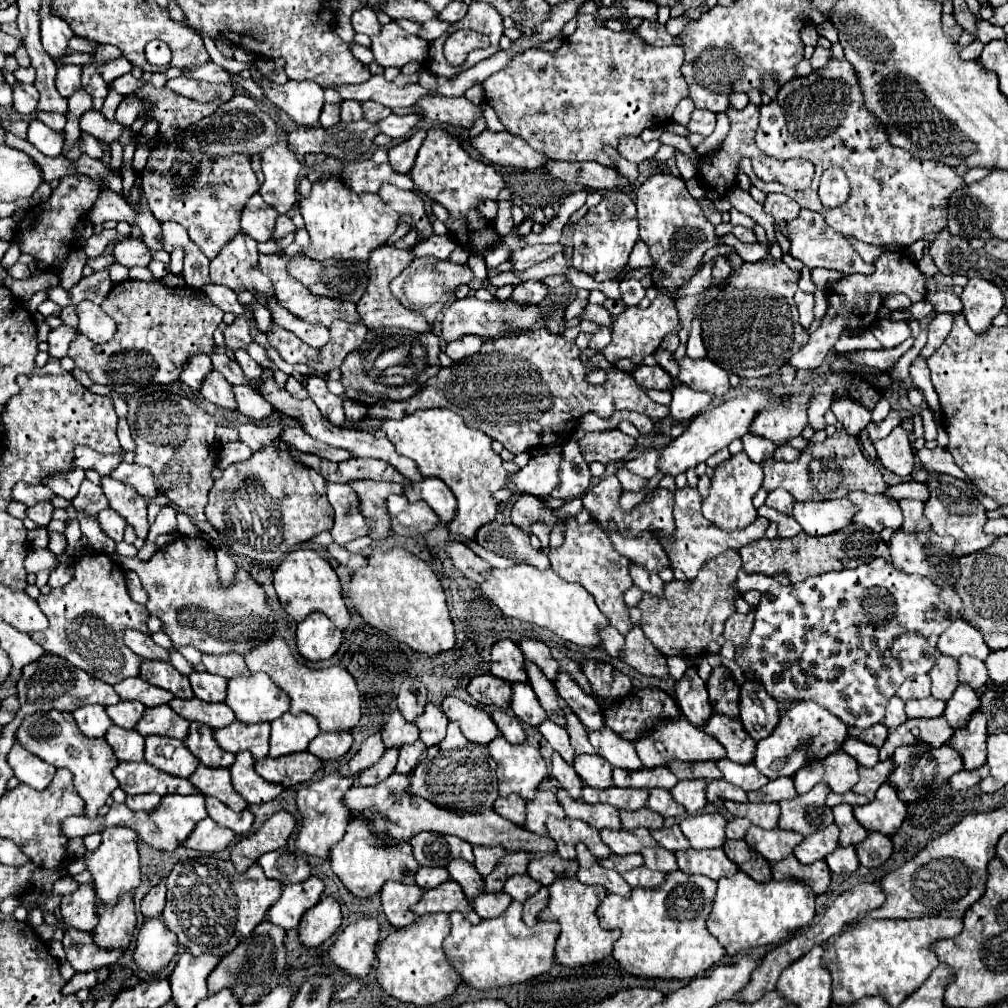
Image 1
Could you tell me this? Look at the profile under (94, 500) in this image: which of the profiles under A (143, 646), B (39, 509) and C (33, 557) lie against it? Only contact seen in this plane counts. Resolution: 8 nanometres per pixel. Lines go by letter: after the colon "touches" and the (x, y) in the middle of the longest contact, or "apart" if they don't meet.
A: apart
B: apart
C: apart

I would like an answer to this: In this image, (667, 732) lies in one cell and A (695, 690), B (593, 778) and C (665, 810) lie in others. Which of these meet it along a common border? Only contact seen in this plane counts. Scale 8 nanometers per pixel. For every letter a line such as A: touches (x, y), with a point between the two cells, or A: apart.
A: touches (689, 721)
B: apart
C: apart

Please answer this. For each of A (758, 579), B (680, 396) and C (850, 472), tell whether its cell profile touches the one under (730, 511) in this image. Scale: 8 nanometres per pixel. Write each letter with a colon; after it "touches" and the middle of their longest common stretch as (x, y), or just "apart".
A: apart
B: apart
C: touches (762, 474)

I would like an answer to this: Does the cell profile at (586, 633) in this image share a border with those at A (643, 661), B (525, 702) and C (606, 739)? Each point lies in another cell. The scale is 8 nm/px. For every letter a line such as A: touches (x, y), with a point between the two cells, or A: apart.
A: apart
B: apart
C: apart

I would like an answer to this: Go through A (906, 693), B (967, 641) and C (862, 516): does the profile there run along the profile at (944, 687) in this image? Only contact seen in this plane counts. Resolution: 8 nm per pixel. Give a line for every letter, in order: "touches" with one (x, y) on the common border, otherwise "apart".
A: touches (930, 683)
B: touches (948, 656)
C: apart

